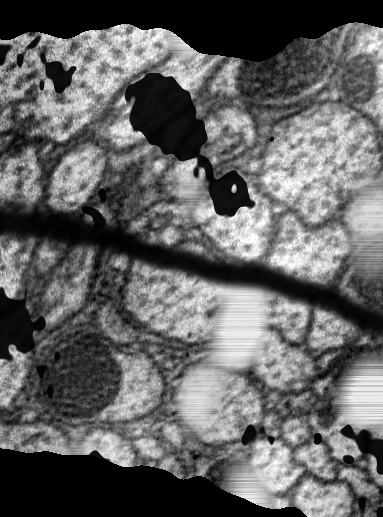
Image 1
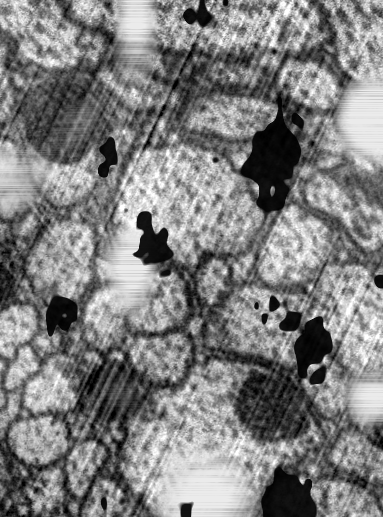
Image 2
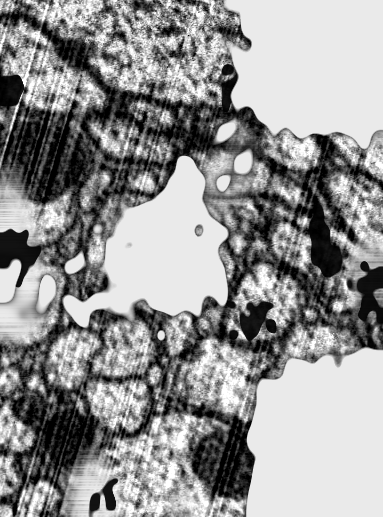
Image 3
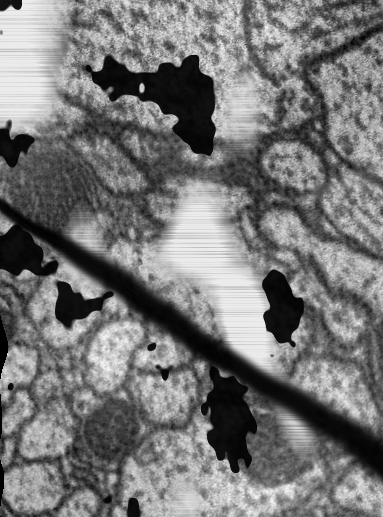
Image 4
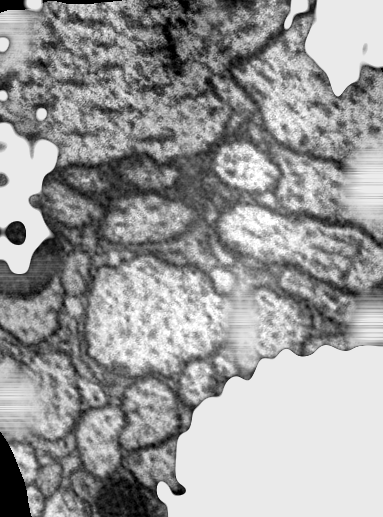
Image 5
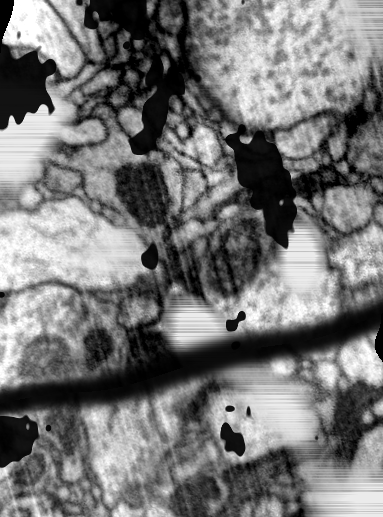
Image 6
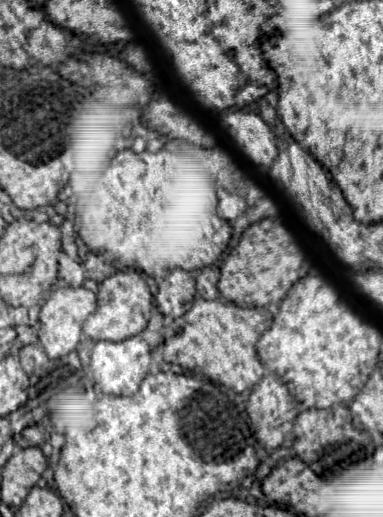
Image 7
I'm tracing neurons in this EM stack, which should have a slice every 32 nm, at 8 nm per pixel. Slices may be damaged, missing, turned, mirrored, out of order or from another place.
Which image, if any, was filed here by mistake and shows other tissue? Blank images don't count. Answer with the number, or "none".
6

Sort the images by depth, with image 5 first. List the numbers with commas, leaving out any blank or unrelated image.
5, 7, 4, 2, 1, 3

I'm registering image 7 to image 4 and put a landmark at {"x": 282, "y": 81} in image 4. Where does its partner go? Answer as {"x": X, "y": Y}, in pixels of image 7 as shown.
{"x": 238, "y": 58}

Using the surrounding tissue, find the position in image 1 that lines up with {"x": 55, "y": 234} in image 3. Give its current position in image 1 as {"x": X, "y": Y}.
{"x": 154, "y": 370}

